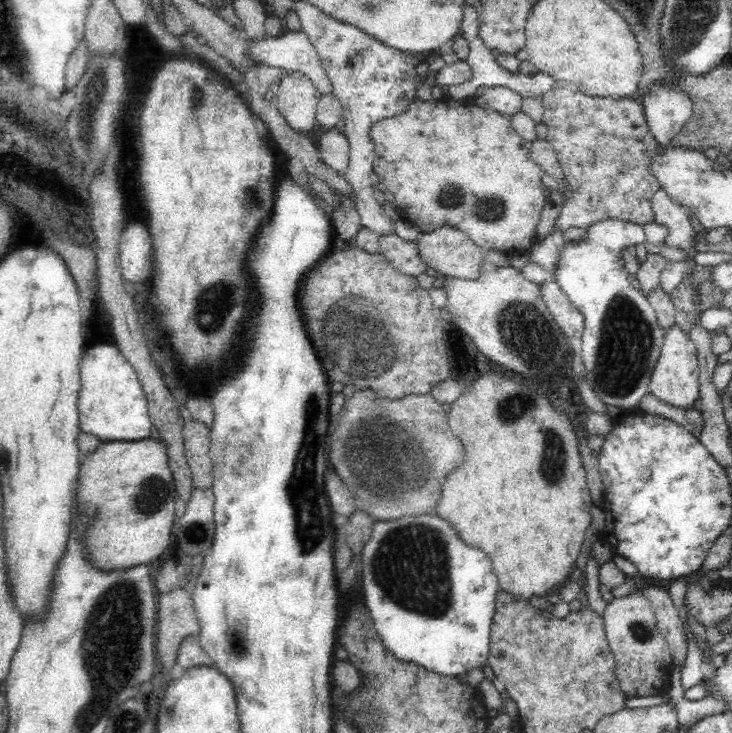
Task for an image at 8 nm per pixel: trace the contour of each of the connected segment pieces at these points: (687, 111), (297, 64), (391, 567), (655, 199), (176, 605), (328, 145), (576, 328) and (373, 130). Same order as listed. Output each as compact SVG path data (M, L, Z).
M654 83L638 101L643 104L648 128L660 148L668 147L692 116L690 97L678 87L670 87L668 84L662 86Z
M302 30L298 32L290 31L279 37L269 37L266 34L266 36L260 40L251 41L249 49L247 50L247 58L249 58L253 64L284 69L288 72L302 72L302 74L312 81L312 84L321 92L322 96L332 93L332 83L330 83L324 71L317 50L309 41L308 35Z
M436 513L414 515L402 515L394 520L375 521L372 527L370 540L363 546L362 551L362 570L359 578L360 593L362 593L364 605L370 613L370 618L374 623L374 628L388 649L399 661L416 663L428 670L434 671L439 675L460 675L463 676L470 672L472 668L484 667L489 659L490 646L490 626L494 618L495 602L498 588L498 577L492 570L490 558L480 548L466 546L452 524L446 520L440 520Z
M660 187L651 198L651 207L655 222L668 229L668 236L664 244L682 248L686 253L683 263L686 266L686 275L692 275L696 269L694 255L694 239L698 239L690 223L689 213L666 194Z
M187 587L160 593L158 602L154 649L160 664L172 668L182 640L186 636L198 635L200 625Z
M332 127L320 133L319 144L316 146L322 161L344 176L349 163L349 142L345 133Z
M548 280L540 284L540 293L548 311L560 327L564 337L582 338L584 330L584 316L570 303L556 280Z
M418 98L411 102L404 111L397 115L386 117L379 120L370 127L370 138L374 143L374 160L373 172L379 177L379 182L383 182L386 188L395 196L395 203L399 210L402 220L416 226L419 232L427 233L440 228L441 226L454 227L466 233L479 248L483 250L501 250L503 252L528 252L529 248L536 242L534 232L536 226L540 222L540 214L544 205L548 203L544 196L544 187L542 184L542 176L545 173L542 167L530 158L529 152L531 142L524 140L513 128L509 117L498 114L490 108L484 109L478 105L460 104L454 100L446 100L442 102L440 99L430 99L422 101Z

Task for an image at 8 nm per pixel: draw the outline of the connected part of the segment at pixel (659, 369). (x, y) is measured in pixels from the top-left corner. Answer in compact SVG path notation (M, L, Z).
M678 325L665 332L663 346L652 373L649 392L662 403L675 408L693 409L699 398L699 364L697 349L689 334L684 333Z

